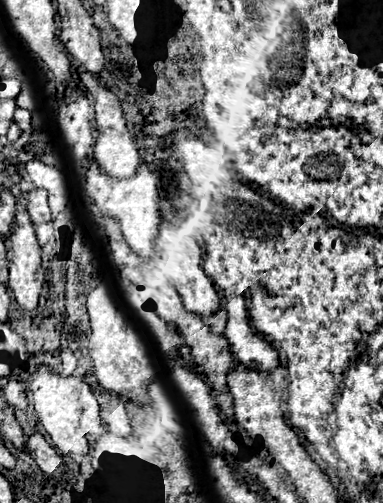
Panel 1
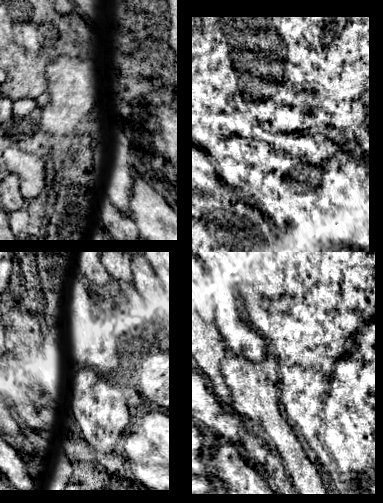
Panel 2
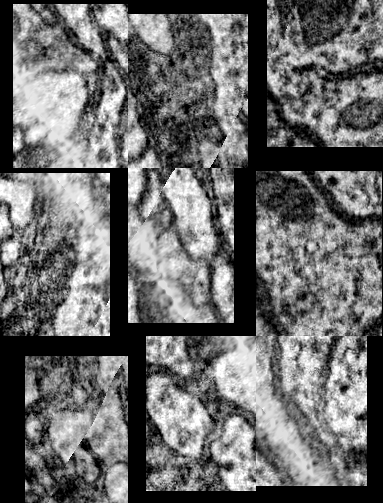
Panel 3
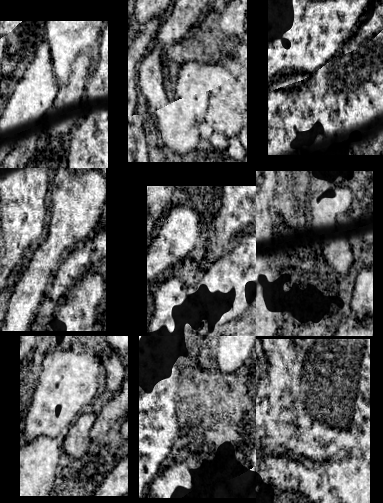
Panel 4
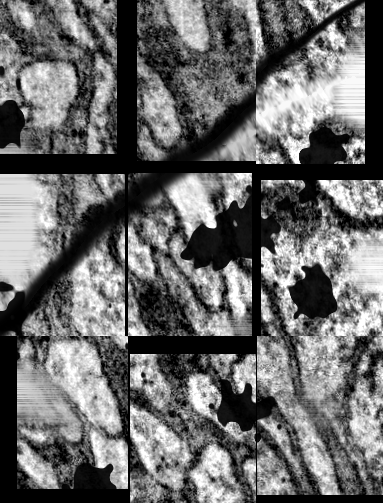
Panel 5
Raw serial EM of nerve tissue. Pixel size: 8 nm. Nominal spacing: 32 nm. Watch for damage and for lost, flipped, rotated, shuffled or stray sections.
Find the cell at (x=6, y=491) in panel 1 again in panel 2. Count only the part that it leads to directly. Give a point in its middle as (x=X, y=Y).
(x=6, y=457)

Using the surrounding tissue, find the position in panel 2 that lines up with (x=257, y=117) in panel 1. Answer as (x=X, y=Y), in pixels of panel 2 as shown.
(x=234, y=129)

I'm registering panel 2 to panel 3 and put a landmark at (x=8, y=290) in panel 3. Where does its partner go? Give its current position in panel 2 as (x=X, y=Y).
(x=13, y=259)

